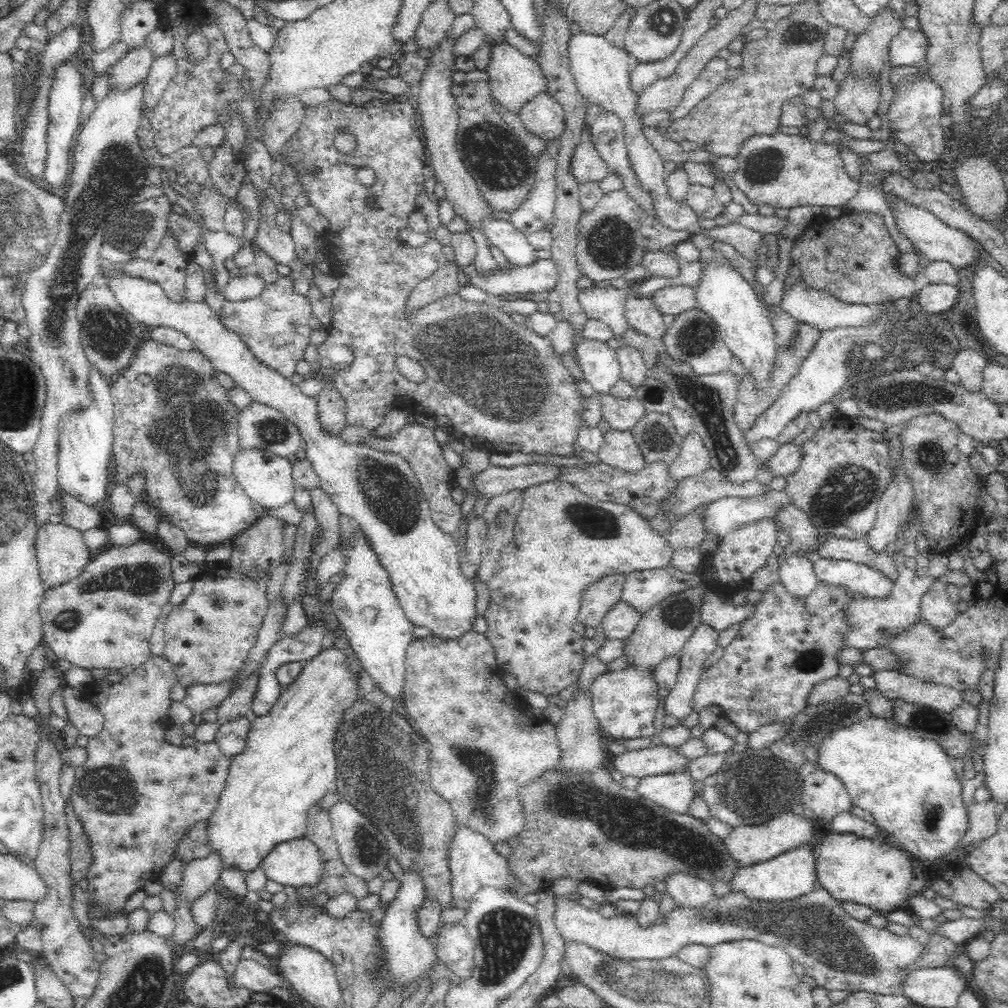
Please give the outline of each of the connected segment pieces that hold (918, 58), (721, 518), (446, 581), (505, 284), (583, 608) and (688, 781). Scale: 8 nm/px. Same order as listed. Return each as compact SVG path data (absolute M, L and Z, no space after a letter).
M905 27L890 41L887 56L892 66L920 66L927 51L927 40L920 30Z
M770 490L754 496L727 496L706 504L706 534L722 538L743 524L774 520L780 512L794 504L792 496L784 490Z
M129 276L106 278L118 304L132 315L142 326L173 328L183 332L193 348L202 353L212 364L217 374L229 376L240 390L244 390L253 402L264 404L270 408L282 411L287 420L295 424L302 435L301 456L310 461L320 479L322 490L336 503L342 514L358 522L360 528L368 535L380 563L389 573L393 592L400 603L406 619L412 626L428 628L434 637L444 640L458 640L472 631L476 617L475 584L467 580L459 566L458 542L456 536L445 535L434 523L431 517L429 502L421 489L410 465L399 456L385 455L361 444L344 444L339 436L328 436L321 432L317 419L317 402L315 397L302 393L298 385L290 379L280 376L271 368L265 367L248 351L245 342L240 337L222 326L217 313L212 311L206 302L176 304L165 297L164 291L156 283Z
M550 258L538 259L530 268L516 268L510 265L496 274L479 274L467 278L467 283L486 289L490 296L498 299L504 294L544 294L552 292L560 282L560 271L556 261Z
M610 574L588 584L588 588L580 594L577 622L586 628L601 629L606 614L621 601L624 580L622 574Z
M688 770L642 777L635 789L662 808L680 815L688 812L696 794L694 780Z

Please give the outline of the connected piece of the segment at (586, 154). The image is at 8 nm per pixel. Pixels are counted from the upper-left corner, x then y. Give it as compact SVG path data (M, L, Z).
M585 127L582 130L580 145L576 148L572 161L572 173L579 183L599 183L600 180L604 180L604 177L610 174L610 171L608 165L594 149L589 130Z

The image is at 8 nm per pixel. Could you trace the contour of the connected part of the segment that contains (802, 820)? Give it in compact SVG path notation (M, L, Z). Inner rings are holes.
M788 811L762 824L740 825L732 828L732 832L724 838L723 843L730 858L733 862L736 862L737 868L748 868L748 866L754 866L758 862L773 859L792 847L808 844L814 838L814 835L815 829L810 819Z

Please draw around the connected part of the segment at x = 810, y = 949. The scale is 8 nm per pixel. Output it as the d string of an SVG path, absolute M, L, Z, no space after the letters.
M819 887L798 898L783 901L752 899L744 891L731 891L727 896L714 895L702 906L675 904L667 913L659 913L657 921L648 926L640 925L636 914L618 912L617 916L605 918L598 911L588 909L577 900L556 895L554 922L564 941L580 941L600 952L624 960L642 960L642 958L662 960L676 956L684 946L690 944L711 947L736 940L757 940L783 948L793 962L802 964L805 968L804 976L815 980L815 984L820 988L827 988L829 991L845 990L849 993L866 991L883 995L903 994L902 985L899 984L901 972L908 965L919 962L920 953L923 951L923 945L910 935L900 936L884 927L877 928L872 924L856 920L842 909L840 901L832 897L828 890Z

